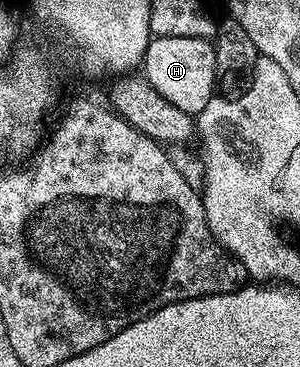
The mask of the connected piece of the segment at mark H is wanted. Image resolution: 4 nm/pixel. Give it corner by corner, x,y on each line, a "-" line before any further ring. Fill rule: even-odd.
153,37
145,52
143,76
167,103
190,115
201,113
215,96
219,76
212,40

